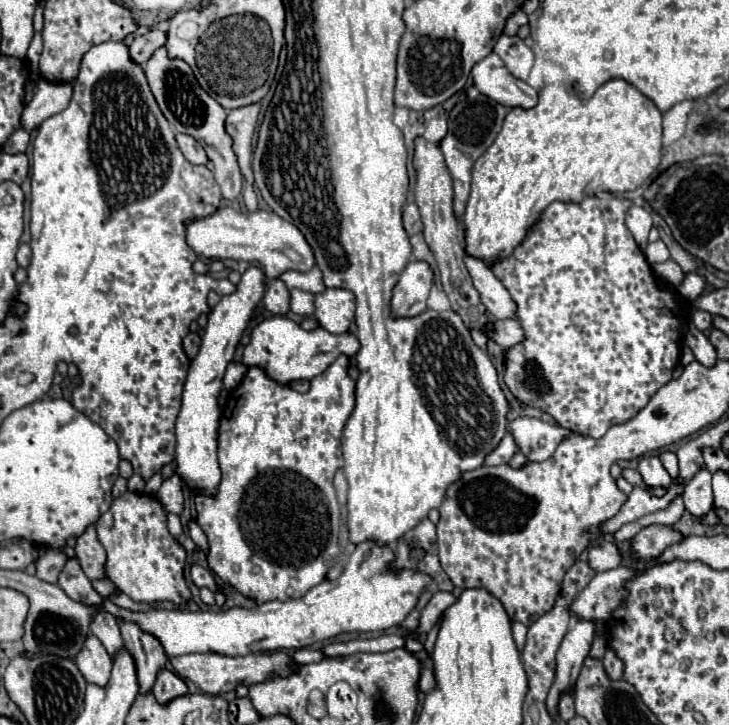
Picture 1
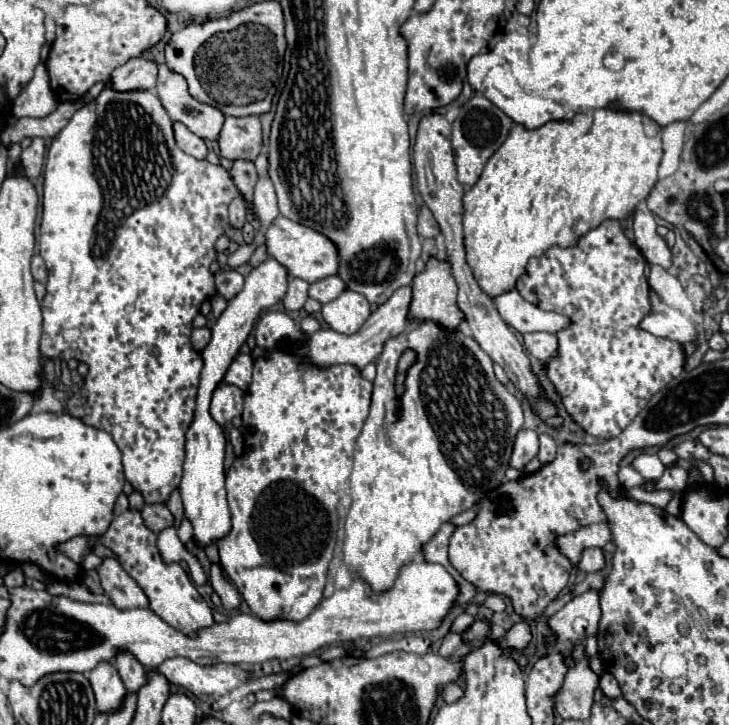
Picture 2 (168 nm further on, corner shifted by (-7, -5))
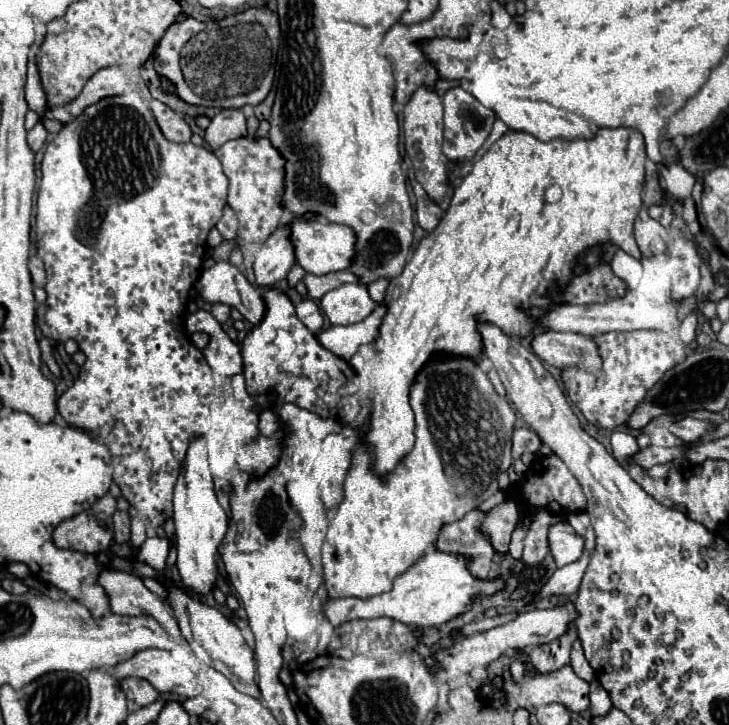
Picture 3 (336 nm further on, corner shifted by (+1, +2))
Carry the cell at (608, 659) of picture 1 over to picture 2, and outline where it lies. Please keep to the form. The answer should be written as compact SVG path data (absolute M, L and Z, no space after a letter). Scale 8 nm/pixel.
M604 672L604 674L600 676L600 688L602 688L602 692L604 692L606 696L612 696L612 698L616 698L616 696L622 694L618 682L614 680L614 676L612 676L610 672Z

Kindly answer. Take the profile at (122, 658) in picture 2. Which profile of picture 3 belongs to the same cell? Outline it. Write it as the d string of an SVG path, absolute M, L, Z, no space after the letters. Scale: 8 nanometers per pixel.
M128 679L122 681L122 689L126 693L126 697L136 703L138 707L146 707L150 703L154 703L158 699L158 693L152 685L148 685L148 681L136 681L136 679Z

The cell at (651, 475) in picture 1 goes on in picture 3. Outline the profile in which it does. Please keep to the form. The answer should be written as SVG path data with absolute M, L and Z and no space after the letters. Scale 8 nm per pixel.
M614 431L610 437L610 443L612 443L612 455L622 463L626 463L626 459L640 449L634 435L622 433L622 431Z

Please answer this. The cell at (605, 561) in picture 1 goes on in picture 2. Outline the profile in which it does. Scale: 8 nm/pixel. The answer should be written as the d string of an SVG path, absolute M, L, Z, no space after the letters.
M602 548L584 550L578 568L582 572L598 572L598 570L602 570L604 568L604 552L602 552Z

